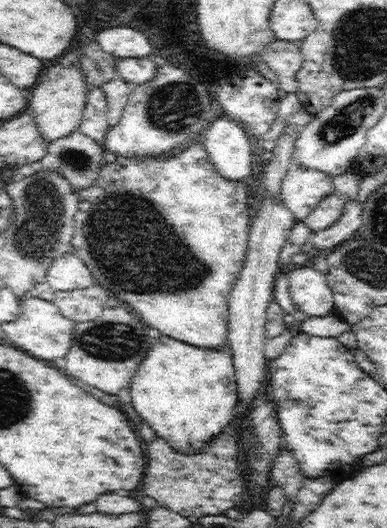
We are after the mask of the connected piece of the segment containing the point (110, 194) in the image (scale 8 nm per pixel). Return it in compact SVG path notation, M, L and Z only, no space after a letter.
M201 140L168 157L117 156L114 162L105 163L97 181L92 183L92 186L76 191L79 210L75 214L76 234L72 238L73 253L90 268L96 284L100 282L104 288L108 288L118 298L122 298L126 304L130 304L134 313L138 312L149 327L157 328L162 334L172 336L172 338L192 346L219 349L224 347L227 342L229 294L239 277L247 255L251 222L248 214L248 194L246 192L248 190L246 190L245 179L228 180L220 176Z

